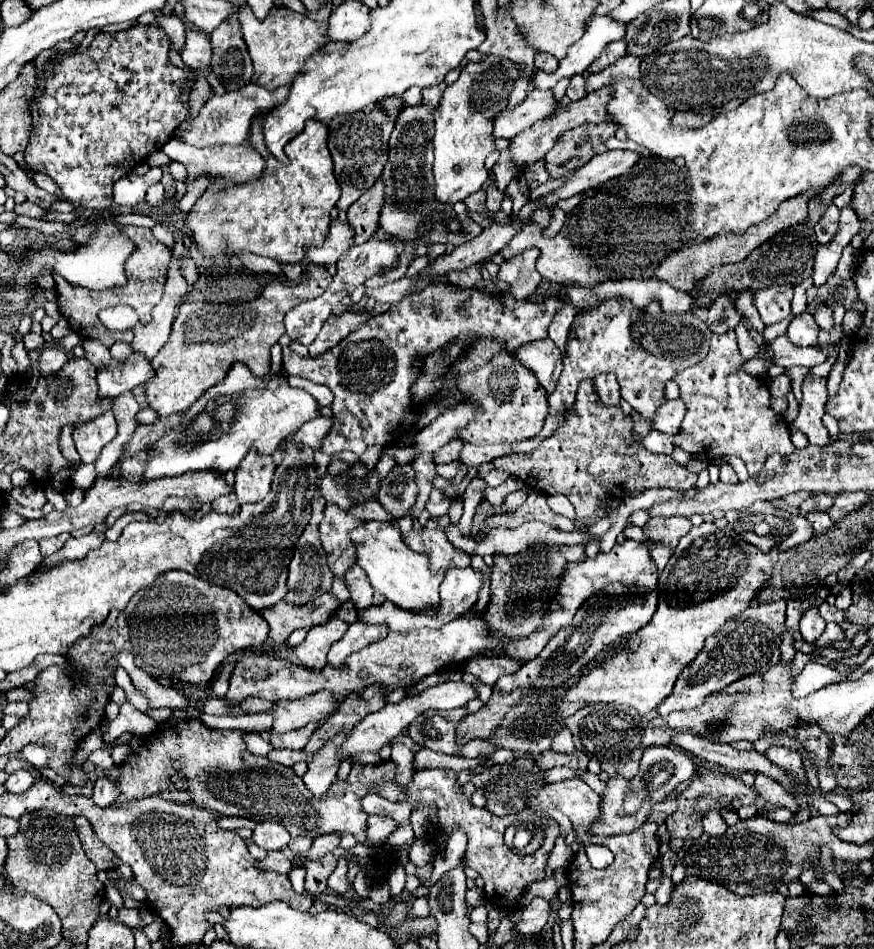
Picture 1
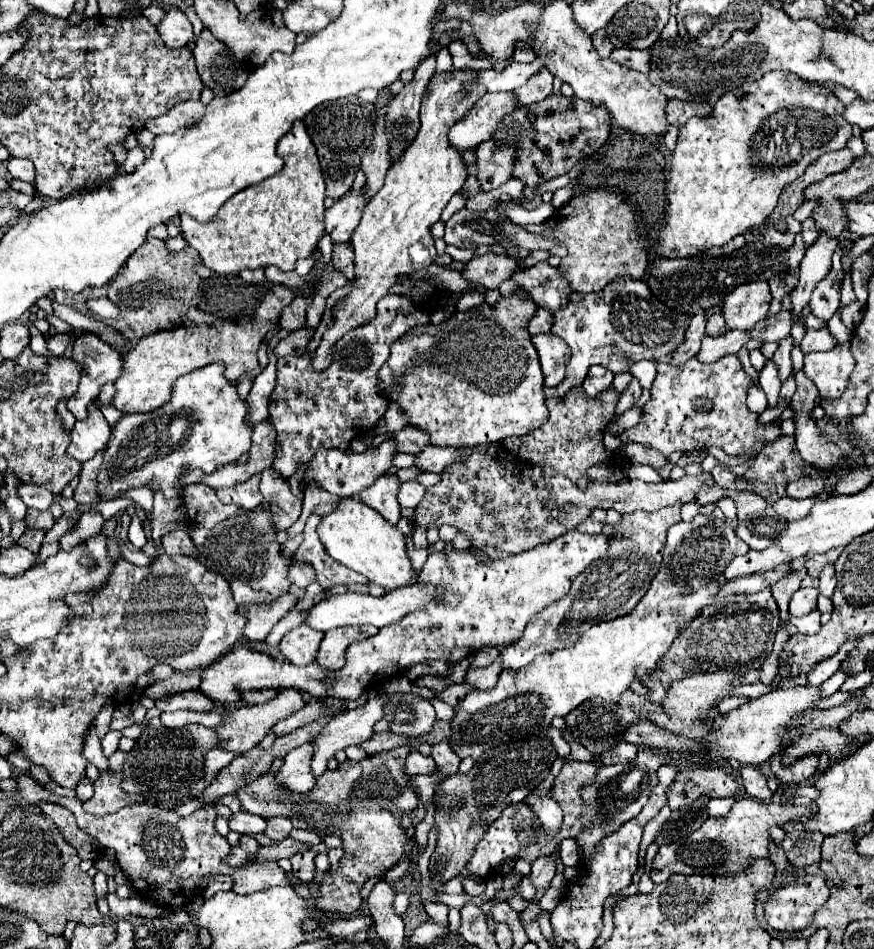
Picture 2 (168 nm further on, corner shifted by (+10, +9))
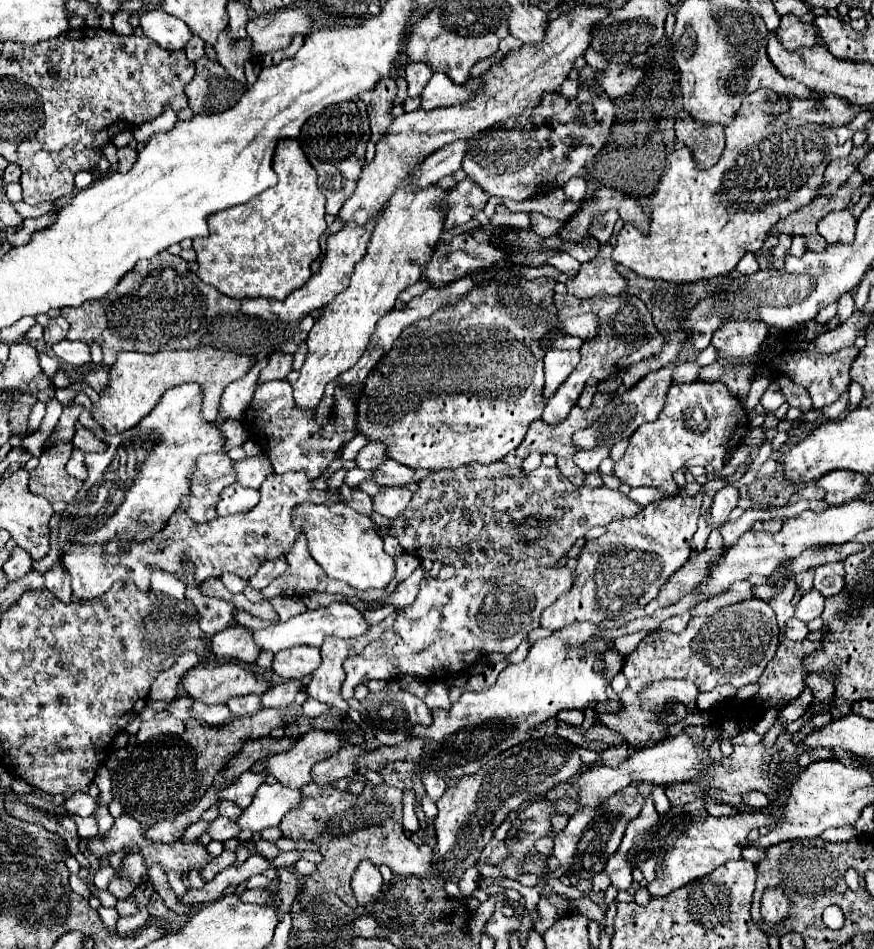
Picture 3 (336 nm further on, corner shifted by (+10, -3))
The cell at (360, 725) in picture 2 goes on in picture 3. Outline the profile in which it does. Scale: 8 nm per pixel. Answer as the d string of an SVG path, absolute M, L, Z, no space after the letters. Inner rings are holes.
M308 731L296 741L296 745L290 751L270 755L262 763L264 769L272 773L282 785L300 789L312 781L310 771L314 763L338 753L344 741L346 737L342 733Z

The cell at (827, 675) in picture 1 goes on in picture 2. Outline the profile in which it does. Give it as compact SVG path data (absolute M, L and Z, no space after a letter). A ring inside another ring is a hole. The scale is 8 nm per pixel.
M762 683L748 684L736 687L736 689L730 691L726 696L745 696L749 699L759 697L760 695L766 694L774 689L778 685L764 685Z

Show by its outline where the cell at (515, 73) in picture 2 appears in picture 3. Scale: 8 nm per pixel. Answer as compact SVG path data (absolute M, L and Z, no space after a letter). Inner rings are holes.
M434 73L420 95L420 109L428 111L428 109L436 109L436 107L456 105L458 101L468 99L472 93L474 93L474 89L470 89L466 85L452 83L448 79L448 75Z

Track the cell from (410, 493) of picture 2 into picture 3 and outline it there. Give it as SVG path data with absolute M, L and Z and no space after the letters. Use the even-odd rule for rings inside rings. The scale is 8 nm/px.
M384 487L378 495L372 497L372 505L376 507L376 513L394 519L400 515L412 499L412 493L406 487Z

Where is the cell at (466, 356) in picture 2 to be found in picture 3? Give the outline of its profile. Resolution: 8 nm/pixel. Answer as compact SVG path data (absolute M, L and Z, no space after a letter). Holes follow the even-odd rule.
M502 261L496 265L496 273L484 281L482 285L476 285L470 295L466 295L464 299L456 301L456 303L448 303L444 305L440 311L436 311L436 315L428 317L428 319L420 319L418 323L412 323L408 325L400 337L396 339L396 343L392 345L392 349L380 359L380 363L376 365L376 371L372 375L368 375L366 383L364 383L364 391L360 393L360 399L356 403L356 429L368 437L368 441L374 441L374 443L384 443L386 451L388 451L388 457L402 463L402 465L408 465L412 469L430 469L430 471L440 471L440 469L456 469L456 467L462 467L462 465L468 465L468 463L482 463L482 465L490 465L494 461L500 461L502 457L506 457L508 453L512 453L520 441L524 439L524 433L528 431L528 425L534 423L540 415L542 415L542 409L544 409L544 397L542 397L542 385L544 385L544 373L542 373L542 359L546 355L546 351L550 349L550 343L548 343L548 335L566 335L566 333L586 333L586 341L588 339L594 339L598 335L598 325L600 321L596 319L594 313L584 313L584 315L578 315L578 317L570 317L570 319L558 319L558 311L556 311L556 305L554 305L554 285L558 281L556 279L524 279L520 277L518 269L514 263L510 261ZM494 291L528 291L528 297L524 297L520 303L510 303L510 305L502 305L498 303L494 297L476 297L476 293L494 293ZM478 307L480 309L490 309L488 313L488 321L484 323L484 315L482 319L478 319Z

